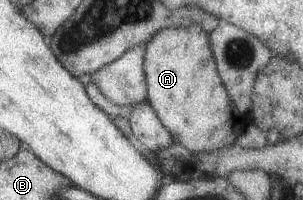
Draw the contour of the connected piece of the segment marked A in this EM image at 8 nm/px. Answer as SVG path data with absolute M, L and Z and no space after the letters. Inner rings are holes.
M197 25L171 26L157 31L145 46L143 72L145 74L146 100L155 111L161 124L171 133L175 143L194 153L209 153L235 144L239 132L248 122L234 106L217 74L216 64L209 46L208 33Z

